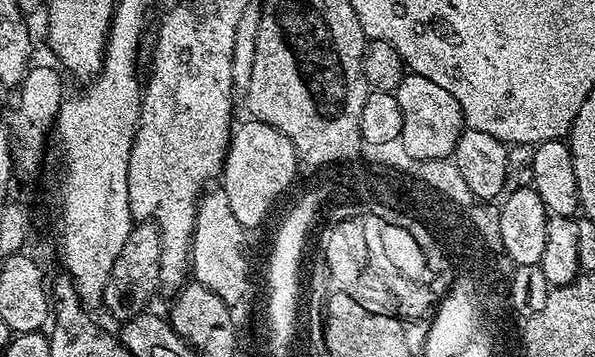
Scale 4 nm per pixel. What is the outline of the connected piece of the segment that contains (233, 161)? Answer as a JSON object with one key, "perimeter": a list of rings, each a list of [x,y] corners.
{"perimeter":[[[253,118],[247,122],[233,130],[232,144],[224,158],[222,190],[230,201],[234,217],[238,217],[244,228],[253,229],[267,217],[272,202],[291,185],[292,178],[293,181],[297,178],[298,162],[294,145],[278,133],[278,129]]]}

